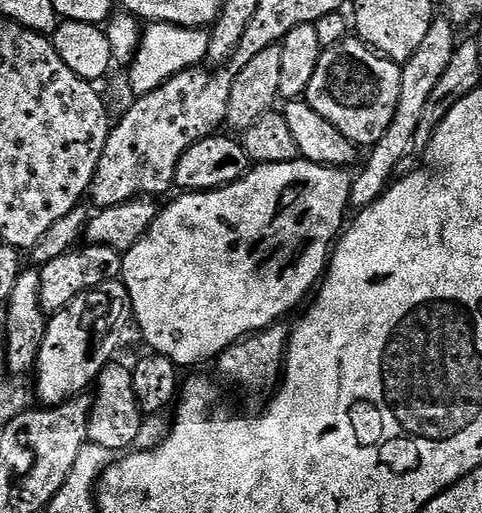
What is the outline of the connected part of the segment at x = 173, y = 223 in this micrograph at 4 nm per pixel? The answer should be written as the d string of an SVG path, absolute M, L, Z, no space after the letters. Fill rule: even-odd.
M304 158L288 160L282 164L257 164L250 167L248 174L234 184L228 184L210 192L185 192L178 200L171 201L166 208L162 207L157 213L155 222L147 230L147 234L143 234L143 238L139 238L139 242L135 242L135 246L131 246L131 250L123 253L121 258L120 279L131 298L133 320L136 327L137 324L141 327L142 338L153 347L150 349L158 356L171 358L171 362L175 362L182 369L189 368L192 364L201 364L204 360L213 362L237 341L245 339L252 333L262 332L272 324L284 321L286 319L284 316L292 308L300 309L301 299L305 295L308 297L324 277L331 255L331 245L338 239L346 223L345 211L350 211L351 208L354 182L354 177L348 176L349 174L346 169L323 168Z

